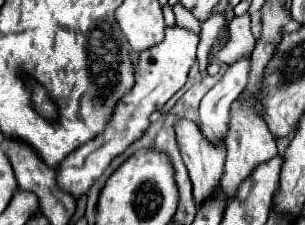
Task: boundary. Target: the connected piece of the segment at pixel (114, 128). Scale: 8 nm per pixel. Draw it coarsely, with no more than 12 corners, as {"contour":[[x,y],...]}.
{"contour":[[166,26],[104,132],[56,166],[76,198],[184,86],[200,38]]}

